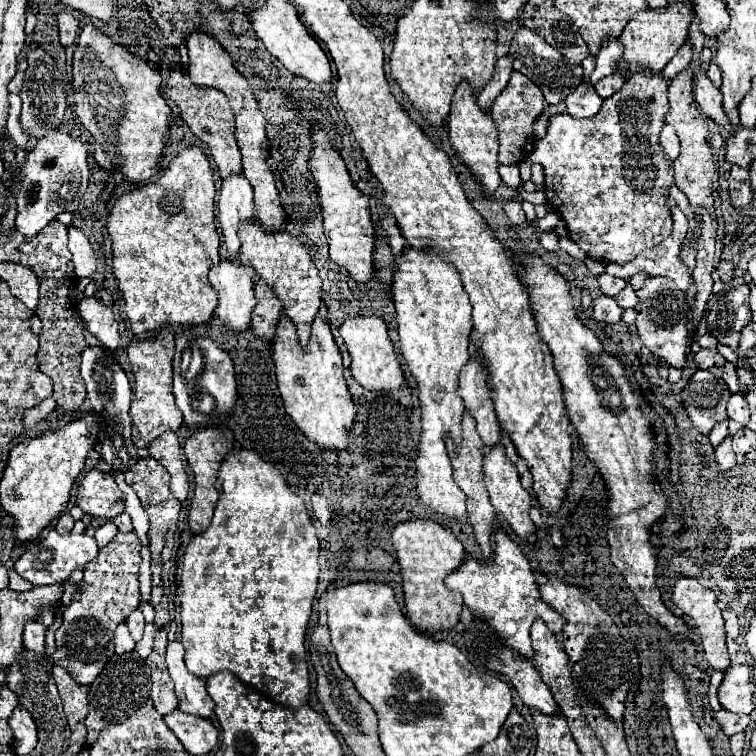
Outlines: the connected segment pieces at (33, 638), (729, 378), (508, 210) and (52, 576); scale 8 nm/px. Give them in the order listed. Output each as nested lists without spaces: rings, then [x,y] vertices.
[[[25,622],[23,646],[27,646],[27,650],[43,654],[43,642],[45,642],[45,626],[41,622]]]
[[[727,362],[725,368],[723,368],[723,380],[725,380],[725,384],[729,386],[729,390],[731,390],[733,394],[739,392],[739,386],[737,386],[737,372],[735,372],[735,366],[733,366],[731,362]]]
[[[509,200],[509,202],[505,204],[505,214],[509,216],[509,220],[511,220],[513,224],[525,222],[525,212],[523,212],[523,208],[521,208],[521,202],[517,202],[517,200]]]
[[[51,530],[37,546],[33,546],[31,550],[27,550],[17,562],[15,562],[15,572],[29,580],[33,586],[49,586],[49,584],[59,584],[63,580],[69,578],[69,574],[75,568],[85,568],[99,552],[99,546],[95,542],[93,536],[87,534],[59,534],[55,530]]]

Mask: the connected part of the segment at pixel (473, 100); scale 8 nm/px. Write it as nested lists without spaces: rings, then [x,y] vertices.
[[[463,80],[453,96],[451,102],[451,112],[449,112],[449,136],[451,136],[451,144],[455,148],[455,152],[463,158],[463,162],[471,168],[471,172],[475,174],[475,178],[479,178],[479,182],[485,186],[487,194],[493,194],[497,190],[497,186],[501,184],[501,176],[497,172],[499,162],[497,162],[497,152],[499,152],[499,144],[497,144],[497,124],[491,118],[491,112],[483,110],[477,104],[477,96],[473,92],[473,88],[469,86],[467,80]]]

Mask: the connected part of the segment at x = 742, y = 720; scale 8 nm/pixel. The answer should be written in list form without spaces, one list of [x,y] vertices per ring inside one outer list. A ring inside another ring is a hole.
[[[719,710],[719,712],[715,714],[715,718],[717,718],[721,730],[725,732],[725,736],[739,734],[739,732],[743,732],[743,730],[747,728],[747,724],[749,724],[749,716],[745,716],[745,714],[731,714],[731,712],[727,712],[727,710]]]

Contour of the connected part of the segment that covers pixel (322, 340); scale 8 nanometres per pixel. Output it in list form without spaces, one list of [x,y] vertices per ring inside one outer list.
[[[281,314],[277,334],[273,338],[273,358],[275,358],[279,392],[293,422],[303,430],[303,434],[309,440],[313,440],[323,448],[339,448],[339,450],[345,448],[349,436],[347,428],[351,428],[357,408],[345,384],[341,352],[331,336],[327,320],[321,318],[319,314],[315,316],[311,340],[305,348],[301,348],[295,324],[285,314]]]

